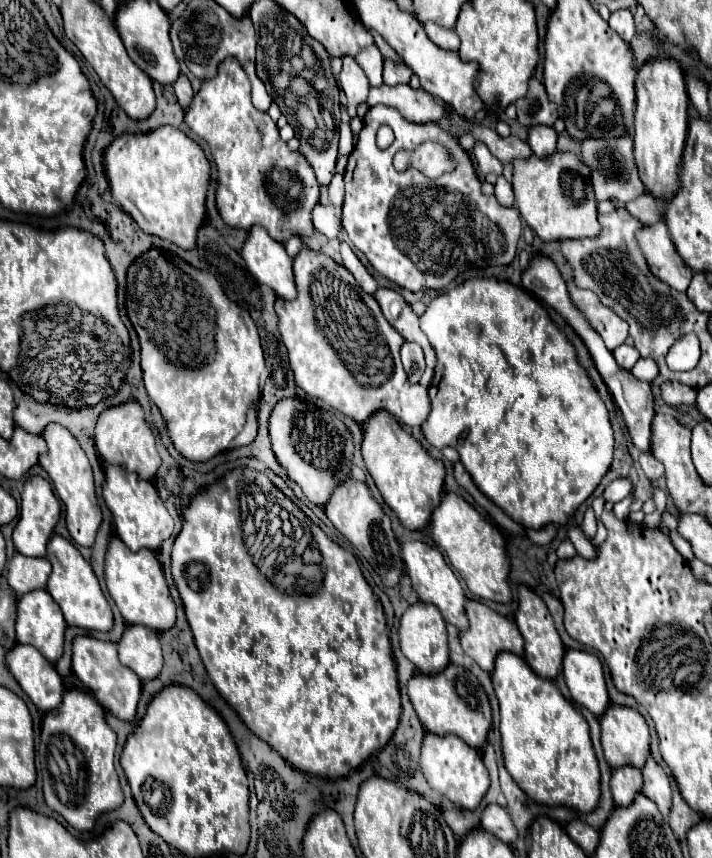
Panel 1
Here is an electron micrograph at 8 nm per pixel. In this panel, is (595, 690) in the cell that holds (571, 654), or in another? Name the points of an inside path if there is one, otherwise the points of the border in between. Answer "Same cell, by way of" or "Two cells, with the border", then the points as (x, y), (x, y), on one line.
Same cell, by way of (569, 665), (578, 681)

